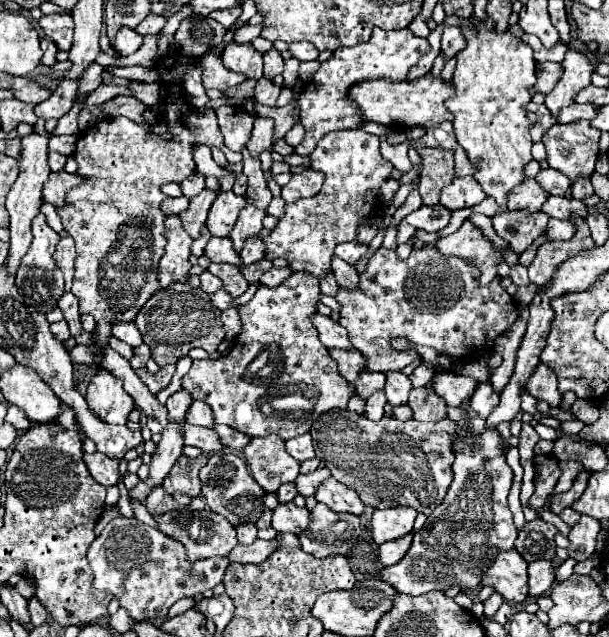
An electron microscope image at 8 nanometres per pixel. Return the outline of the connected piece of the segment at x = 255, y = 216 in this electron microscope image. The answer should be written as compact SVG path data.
M247 201L247 207L241 211L235 227L229 233L229 237L233 241L233 247L237 249L237 253L243 247L243 241L247 237L257 237L259 235L259 231L263 229L263 217L265 217L265 211L253 207L251 201Z

